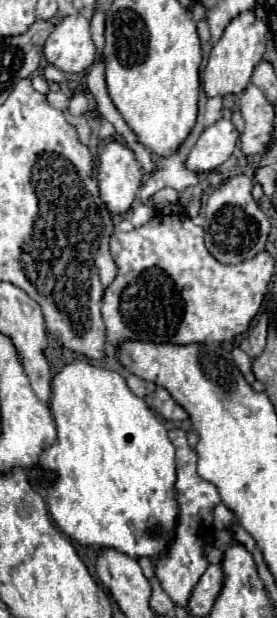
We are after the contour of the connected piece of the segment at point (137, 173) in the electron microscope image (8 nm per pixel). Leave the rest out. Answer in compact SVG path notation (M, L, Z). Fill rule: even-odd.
M120 139L104 145L98 163L100 197L112 215L126 215L142 185L142 167L134 151Z

